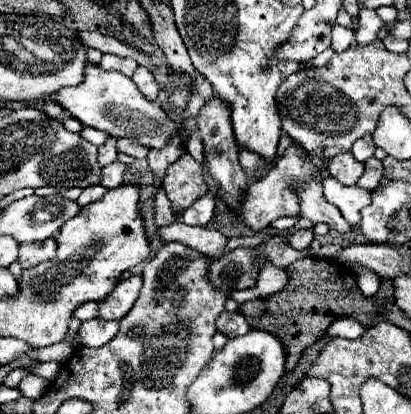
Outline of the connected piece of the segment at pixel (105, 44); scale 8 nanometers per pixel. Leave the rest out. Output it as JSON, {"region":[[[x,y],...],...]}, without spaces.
{"region":[[[80,31],[78,37],[82,39],[82,45],[84,45],[84,47],[92,47],[92,49],[98,49],[98,51],[102,51],[102,53],[112,53],[112,55],[118,55],[118,57],[132,57],[134,61],[138,61],[140,65],[148,67],[150,71],[156,69],[150,61],[146,63],[146,55],[144,55],[144,53],[140,53],[138,49],[134,49],[134,47],[130,47],[130,45],[124,45],[122,41],[118,41],[118,39],[114,39],[114,37],[106,37],[106,35],[96,33],[96,31],[94,31],[94,33],[90,33],[90,31]]]}

